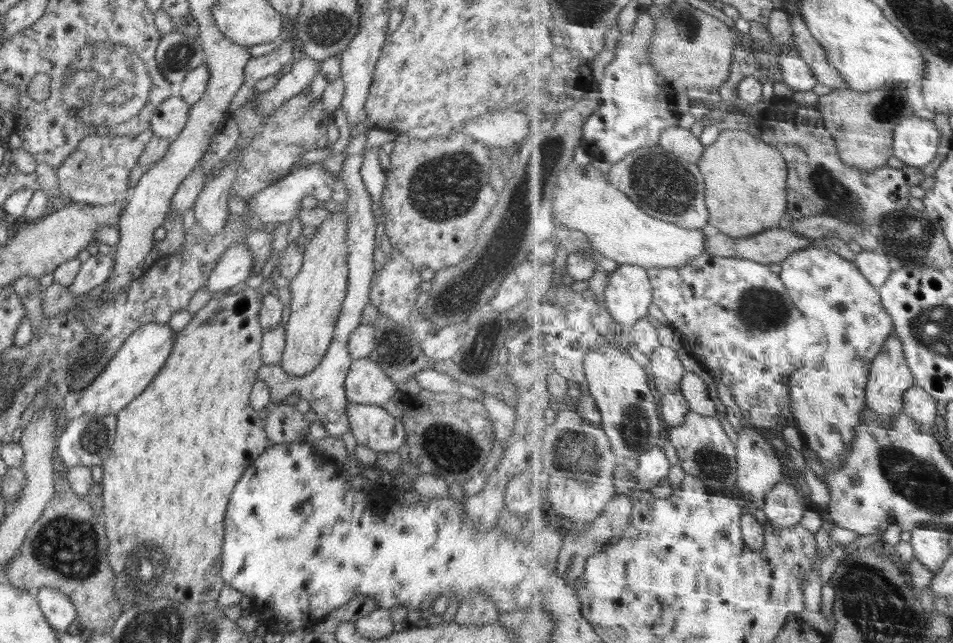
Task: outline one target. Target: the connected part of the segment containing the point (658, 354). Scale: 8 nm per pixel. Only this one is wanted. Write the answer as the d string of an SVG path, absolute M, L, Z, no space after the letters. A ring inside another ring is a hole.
M662 345L651 355L651 367L654 385L662 396L681 390L681 384L686 376L686 368L674 348Z

